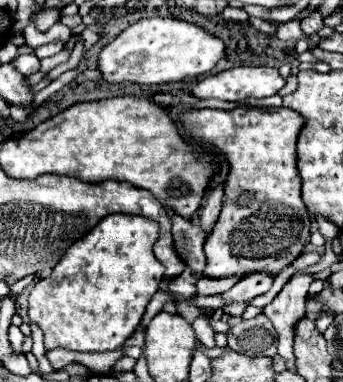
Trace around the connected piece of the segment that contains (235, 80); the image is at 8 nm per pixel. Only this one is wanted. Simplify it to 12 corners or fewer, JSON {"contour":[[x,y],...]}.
{"contour":[[234,67],[204,77],[192,95],[242,103],[276,95],[276,67]]}

